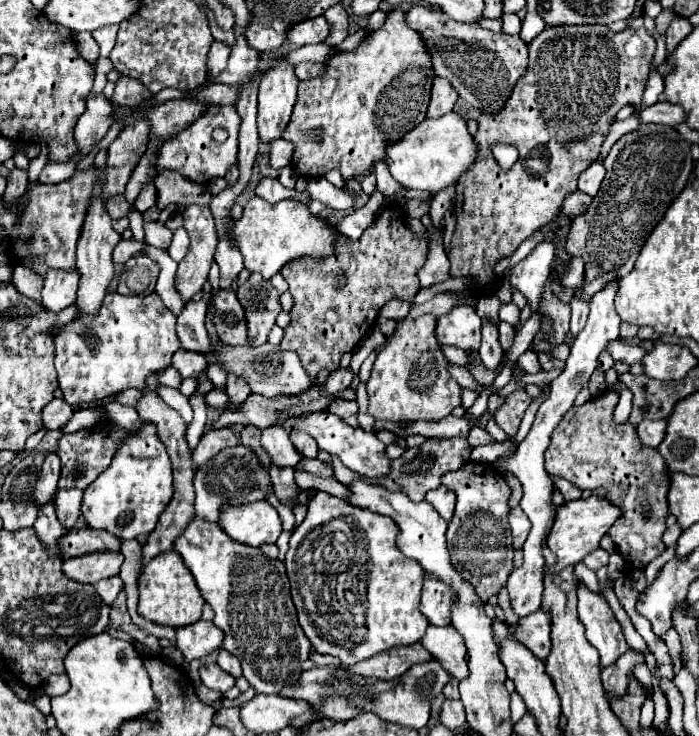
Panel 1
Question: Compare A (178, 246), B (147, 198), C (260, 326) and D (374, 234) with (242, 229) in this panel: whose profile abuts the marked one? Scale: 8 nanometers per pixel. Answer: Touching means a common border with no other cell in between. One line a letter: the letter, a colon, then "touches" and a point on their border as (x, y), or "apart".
A: apart
B: apart
C: touches (260, 274)
D: touches (314, 255)

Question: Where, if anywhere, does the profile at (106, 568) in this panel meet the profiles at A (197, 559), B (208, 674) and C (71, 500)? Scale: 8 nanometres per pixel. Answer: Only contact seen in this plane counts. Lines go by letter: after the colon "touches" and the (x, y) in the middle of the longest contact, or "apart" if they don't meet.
A: apart
B: apart
C: apart

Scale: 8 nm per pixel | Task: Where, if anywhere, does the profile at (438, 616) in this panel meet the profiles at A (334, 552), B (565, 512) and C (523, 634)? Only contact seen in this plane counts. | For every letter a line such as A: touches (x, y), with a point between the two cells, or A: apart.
A: touches (420, 601)
B: apart
C: apart

